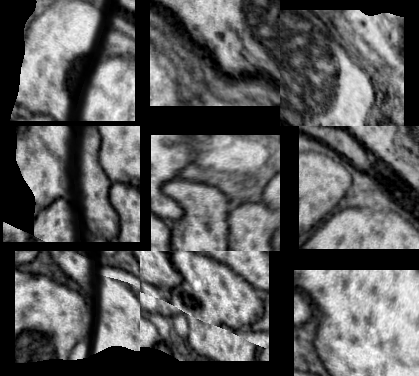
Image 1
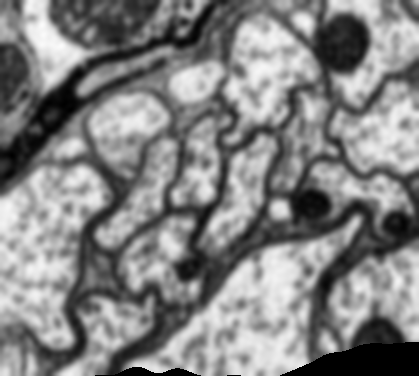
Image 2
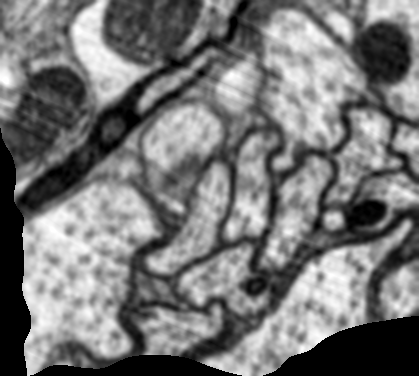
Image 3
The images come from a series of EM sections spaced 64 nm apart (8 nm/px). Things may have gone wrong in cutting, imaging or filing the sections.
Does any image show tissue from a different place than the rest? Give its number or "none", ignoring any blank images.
none

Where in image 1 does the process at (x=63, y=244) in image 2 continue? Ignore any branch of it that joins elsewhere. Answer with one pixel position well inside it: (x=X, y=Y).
(x=388, y=352)

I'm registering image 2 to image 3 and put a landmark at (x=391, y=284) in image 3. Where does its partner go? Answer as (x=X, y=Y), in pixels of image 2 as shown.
(x=342, y=286)

